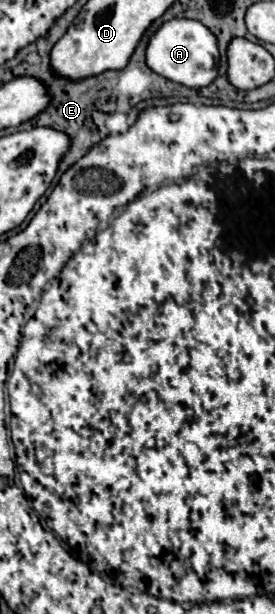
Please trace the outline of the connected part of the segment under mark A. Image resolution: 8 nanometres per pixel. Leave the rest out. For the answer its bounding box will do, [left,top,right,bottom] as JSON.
[146,19,220,87]

